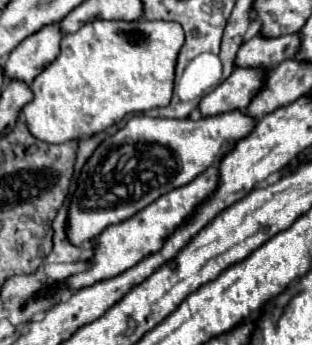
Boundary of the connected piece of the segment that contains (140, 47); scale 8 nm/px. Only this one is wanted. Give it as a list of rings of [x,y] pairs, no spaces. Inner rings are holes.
[[[90,21],[80,31],[64,35],[60,55],[30,85],[34,99],[22,107],[32,137],[44,143],[66,143],[78,137],[100,133],[126,115],[164,107],[172,99],[174,67],[184,43],[184,29],[174,21]]]

